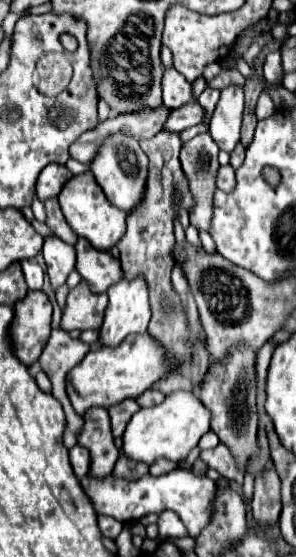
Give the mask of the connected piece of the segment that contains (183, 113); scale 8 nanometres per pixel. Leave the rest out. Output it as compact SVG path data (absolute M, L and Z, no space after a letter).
M191 102L191 104L185 104L177 110L173 110L169 114L169 120L165 122L165 130L169 132L183 132L185 128L189 126L195 126L199 122L205 120L205 108L199 106L199 102Z

